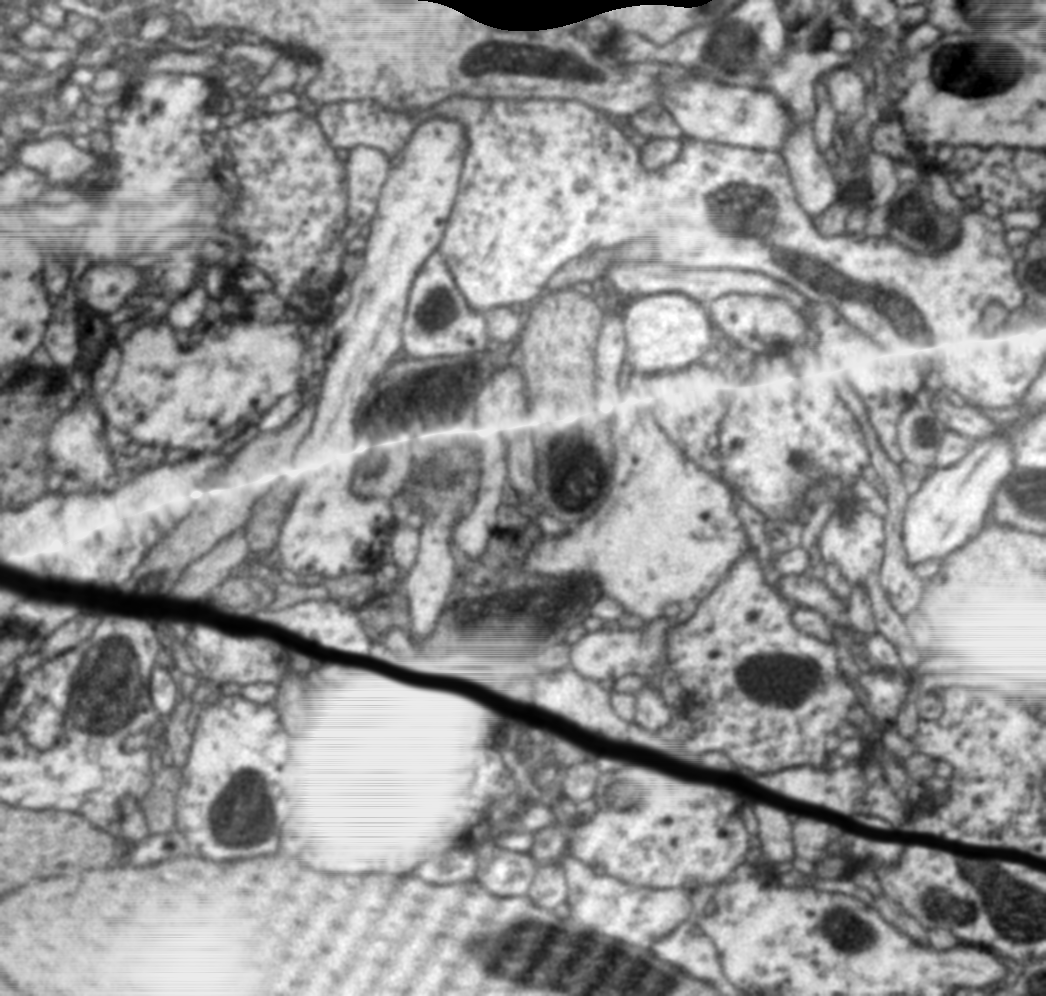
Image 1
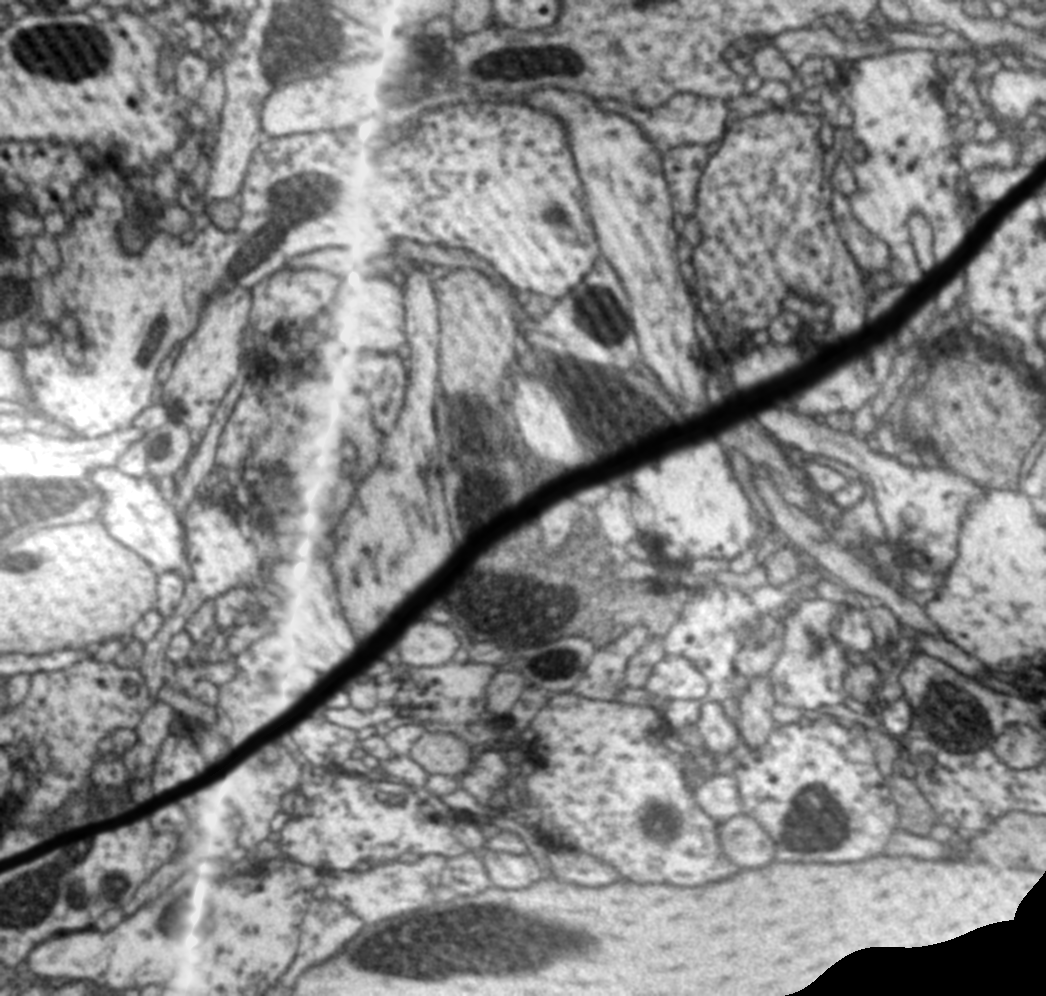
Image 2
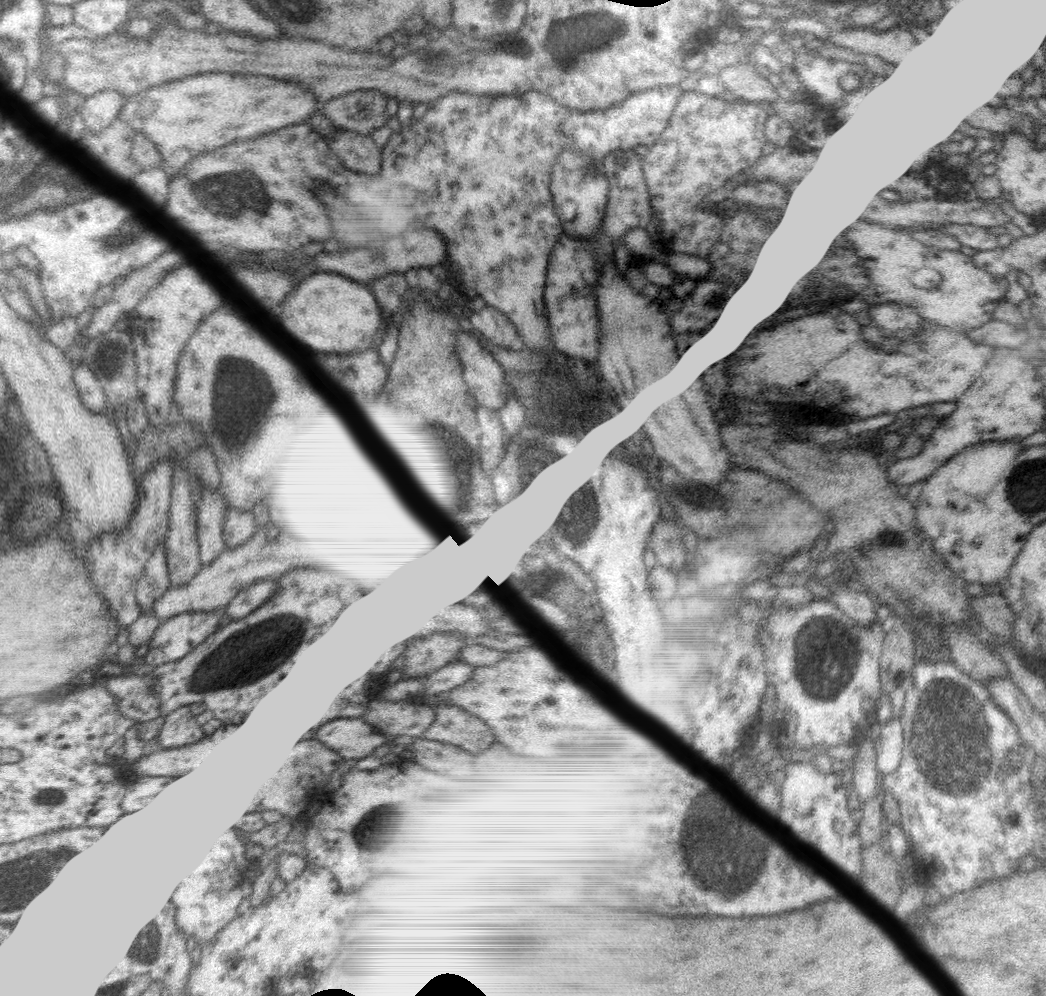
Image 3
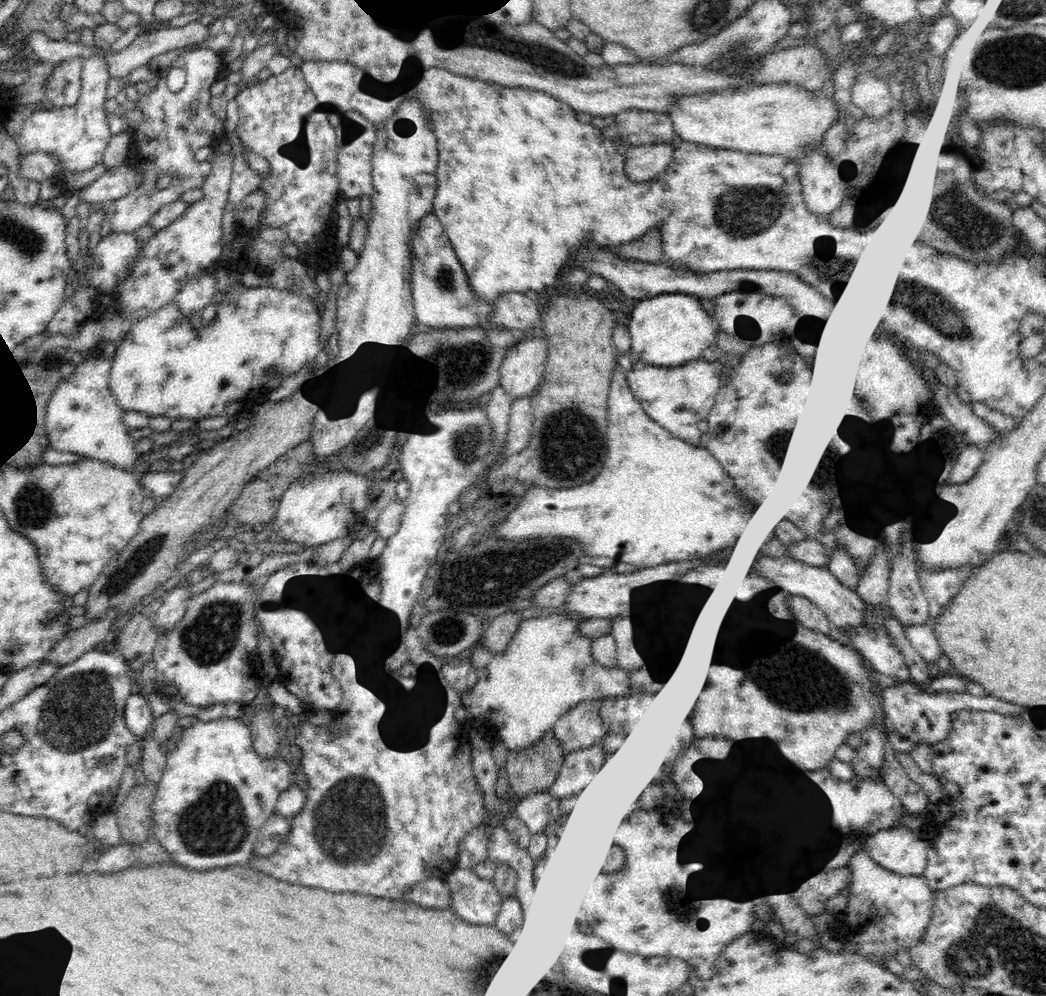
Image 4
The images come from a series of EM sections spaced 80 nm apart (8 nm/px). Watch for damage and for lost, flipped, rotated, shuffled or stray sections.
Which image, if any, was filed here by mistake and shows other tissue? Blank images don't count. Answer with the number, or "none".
none

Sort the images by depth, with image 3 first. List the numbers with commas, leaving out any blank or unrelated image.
3, 4, 1, 2

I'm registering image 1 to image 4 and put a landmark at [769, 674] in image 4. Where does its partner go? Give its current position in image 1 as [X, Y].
[762, 688]

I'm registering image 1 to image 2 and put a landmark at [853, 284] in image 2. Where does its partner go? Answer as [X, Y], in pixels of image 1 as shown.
[191, 266]

